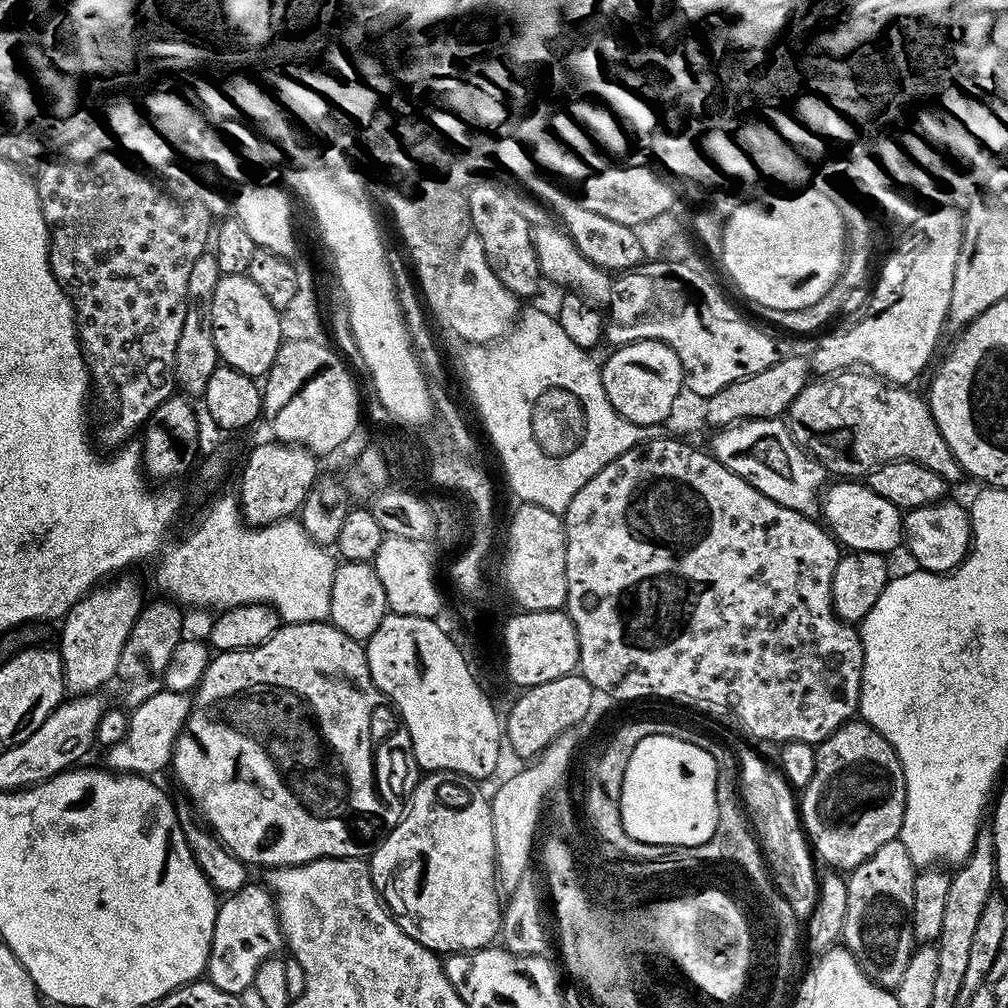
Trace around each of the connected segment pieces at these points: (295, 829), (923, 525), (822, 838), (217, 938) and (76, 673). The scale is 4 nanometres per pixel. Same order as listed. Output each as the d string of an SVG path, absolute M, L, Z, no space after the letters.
M306 622L305 624L285 623L262 646L233 652L216 652L208 664L206 674L200 679L199 688L195 689L192 709L188 721L176 739L172 751L170 772L176 775L184 792L192 796L200 807L203 817L216 837L249 866L261 864L264 870L269 868L293 868L306 862L325 860L326 858L368 858L372 849L388 835L394 824L388 817L385 801L372 796L372 787L368 784L368 739L370 735L369 713L374 713L374 706L382 702L382 693L372 681L368 659L364 653L365 645L359 640L342 634L330 622Z
M945 498L934 504L924 504L920 508L909 508L903 513L903 547L908 547L910 555L916 559L915 567L925 572L950 572L968 556L972 546L972 517L969 509Z
M860 718L834 730L815 750L814 778L798 800L802 827L811 851L819 859L821 856L829 869L851 870L900 835L906 810L902 762L889 740Z
M250 882L233 896L224 896L219 901L214 934L210 942L206 979L218 986L218 990L226 990L239 996L252 987L254 974L258 974L258 966L273 959L279 953L276 951L284 947L284 933L280 931L280 919L271 892L263 883Z
M132 574L117 575L93 588L63 617L58 628L58 651L69 693L99 693L103 684L116 676L122 646L126 646L126 638L146 603L139 582L128 575Z

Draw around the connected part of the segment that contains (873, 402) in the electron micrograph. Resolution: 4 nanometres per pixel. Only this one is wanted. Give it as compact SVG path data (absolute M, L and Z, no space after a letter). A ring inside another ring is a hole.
M845 370L813 379L786 413L788 431L829 473L864 478L886 460L918 462L946 482L961 479L960 463L942 438L928 401L911 387L890 384L868 370Z

